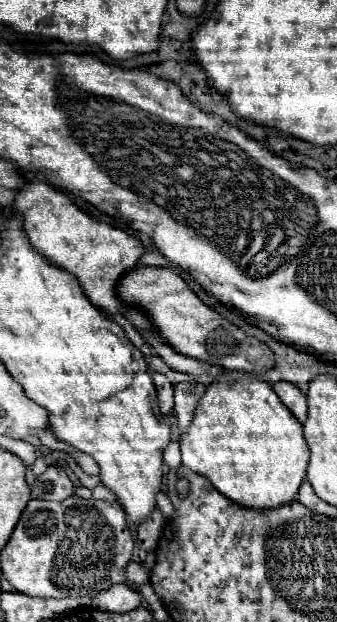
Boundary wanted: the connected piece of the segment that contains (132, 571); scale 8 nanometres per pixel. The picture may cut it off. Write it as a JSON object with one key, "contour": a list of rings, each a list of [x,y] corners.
{"contour":[[[129,562],[129,566],[127,566],[127,578],[129,578],[133,584],[141,586],[141,584],[147,584],[147,582],[149,582],[149,572],[147,572],[147,568],[143,570],[141,564]]]}

